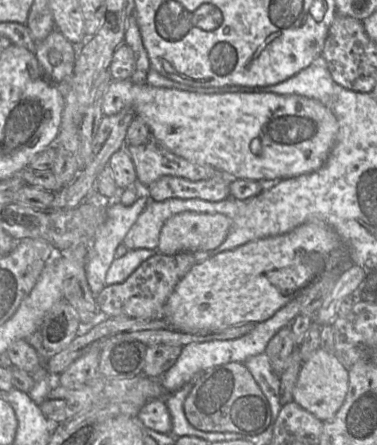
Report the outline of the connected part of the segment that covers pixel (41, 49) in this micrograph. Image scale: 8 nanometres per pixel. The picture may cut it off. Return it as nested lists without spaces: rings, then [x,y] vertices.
[[[54,29],[44,40],[36,43],[35,55],[48,77],[60,83],[73,73],[77,48],[58,29]]]

